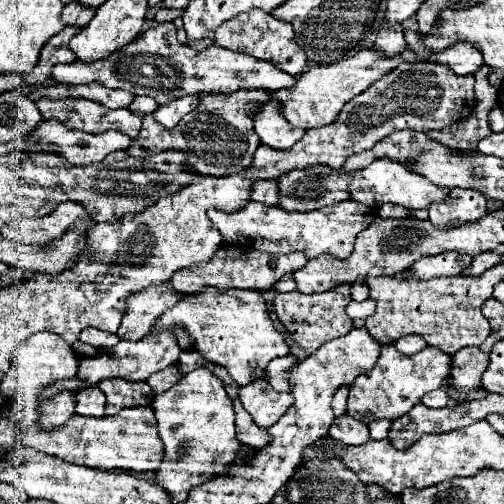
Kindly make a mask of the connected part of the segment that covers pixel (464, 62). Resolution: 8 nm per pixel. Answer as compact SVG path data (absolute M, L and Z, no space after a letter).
M459 41L451 49L435 53L433 61L451 67L457 75L473 75L473 73L477 73L477 69L481 69L485 65L481 53L465 41Z

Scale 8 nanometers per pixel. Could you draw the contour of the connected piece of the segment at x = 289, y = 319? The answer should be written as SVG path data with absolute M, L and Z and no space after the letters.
M341 285L337 289L325 291L325 293L313 293L313 295L303 295L299 291L291 293L277 293L275 297L275 315L283 323L283 327L291 333L291 339L299 345L299 349L305 355L311 355L319 349L319 345L327 343L329 339L341 337L351 331L351 319L345 315L345 307L351 301L349 293L351 285Z

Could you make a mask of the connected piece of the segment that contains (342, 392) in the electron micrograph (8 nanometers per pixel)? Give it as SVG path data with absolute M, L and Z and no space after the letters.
M341 387L341 389L337 389L337 393L333 397L333 413L337 417L341 417L345 413L345 409L347 409L347 393L349 393L349 389Z

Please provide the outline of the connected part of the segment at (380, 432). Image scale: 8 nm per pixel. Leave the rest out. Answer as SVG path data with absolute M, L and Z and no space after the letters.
M373 421L369 425L369 437L371 439L385 439L389 433L389 421Z

